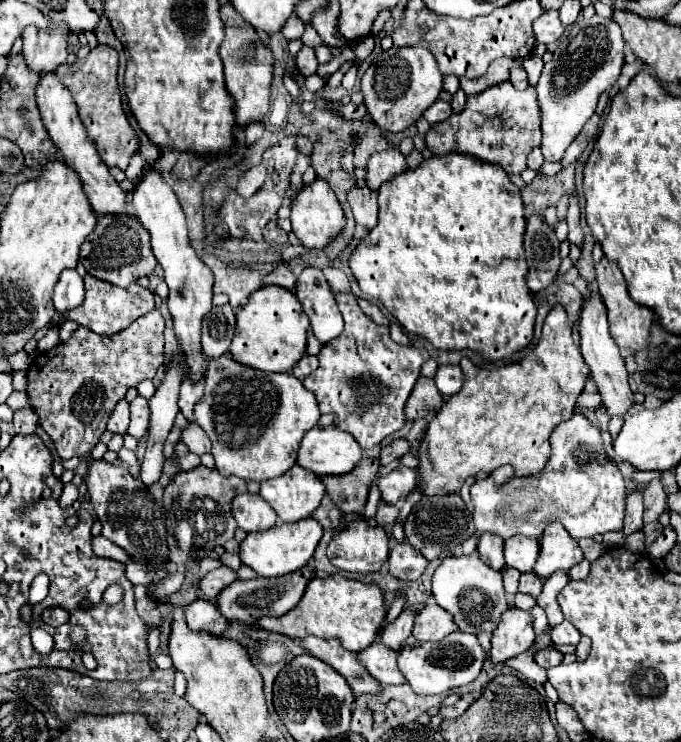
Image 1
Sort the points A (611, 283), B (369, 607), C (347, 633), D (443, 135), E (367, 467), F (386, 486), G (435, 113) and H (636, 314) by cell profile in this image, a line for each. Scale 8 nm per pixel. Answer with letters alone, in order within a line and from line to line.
A H
B C
D
E
F
G

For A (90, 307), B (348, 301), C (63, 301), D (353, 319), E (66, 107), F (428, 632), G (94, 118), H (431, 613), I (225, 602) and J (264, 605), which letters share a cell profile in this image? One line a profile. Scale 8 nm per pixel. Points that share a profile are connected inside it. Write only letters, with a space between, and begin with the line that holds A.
A
B D
C
E
F H
G
I J

